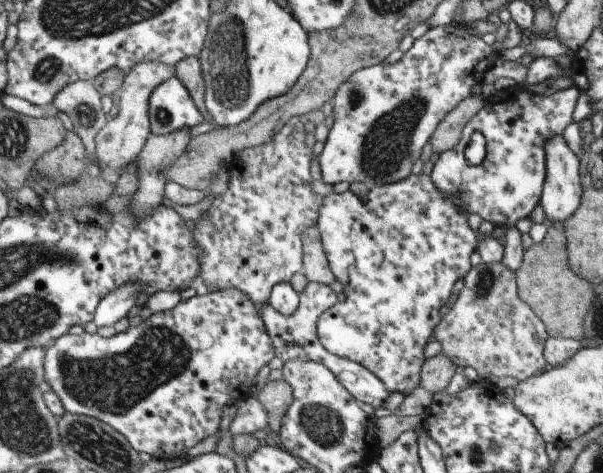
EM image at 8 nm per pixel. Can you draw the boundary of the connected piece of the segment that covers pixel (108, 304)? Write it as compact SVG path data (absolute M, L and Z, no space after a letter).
M126 284L110 292L97 308L94 321L98 326L114 326L118 320L126 318L126 313L130 312L134 306L138 305L140 292L144 286L136 284Z

